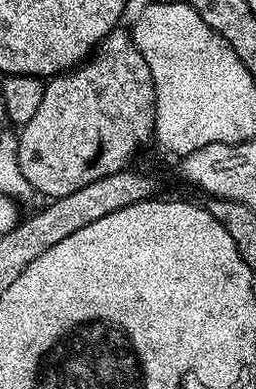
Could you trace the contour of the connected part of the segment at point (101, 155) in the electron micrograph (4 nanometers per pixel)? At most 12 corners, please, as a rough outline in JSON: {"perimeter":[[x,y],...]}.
{"perimeter":[[128,29],[45,82],[20,127],[34,191],[70,194],[154,141]]}

